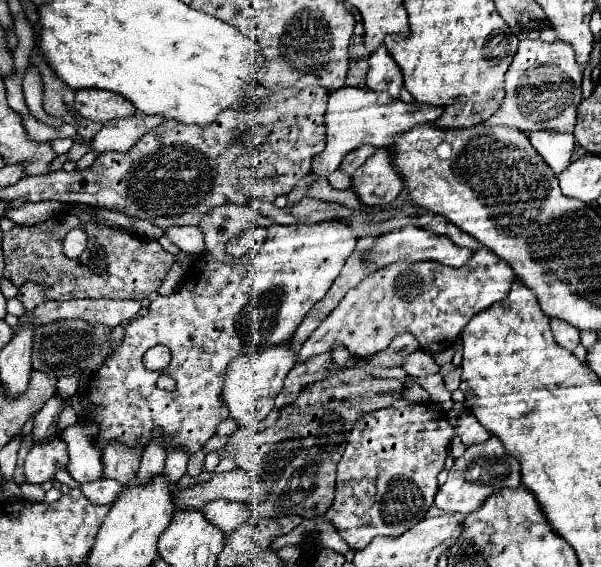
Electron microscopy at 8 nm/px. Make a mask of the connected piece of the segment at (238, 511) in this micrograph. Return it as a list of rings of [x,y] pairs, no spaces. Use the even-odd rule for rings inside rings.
[[[225,499],[205,503],[203,511],[205,511],[205,517],[215,527],[219,527],[225,535],[229,535],[235,527],[239,527],[249,517],[247,505],[237,503],[237,501],[225,501]]]

